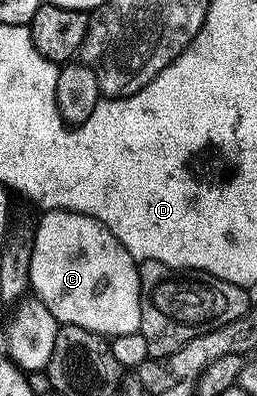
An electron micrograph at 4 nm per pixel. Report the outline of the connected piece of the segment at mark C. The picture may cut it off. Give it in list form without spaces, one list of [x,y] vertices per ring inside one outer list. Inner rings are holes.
[[[50,209],[39,214],[36,238],[30,241],[30,289],[35,300],[41,301],[61,325],[86,327],[109,339],[118,335],[130,335],[140,331],[140,270],[138,263],[114,239],[114,235],[93,217],[72,213],[68,209]]]

